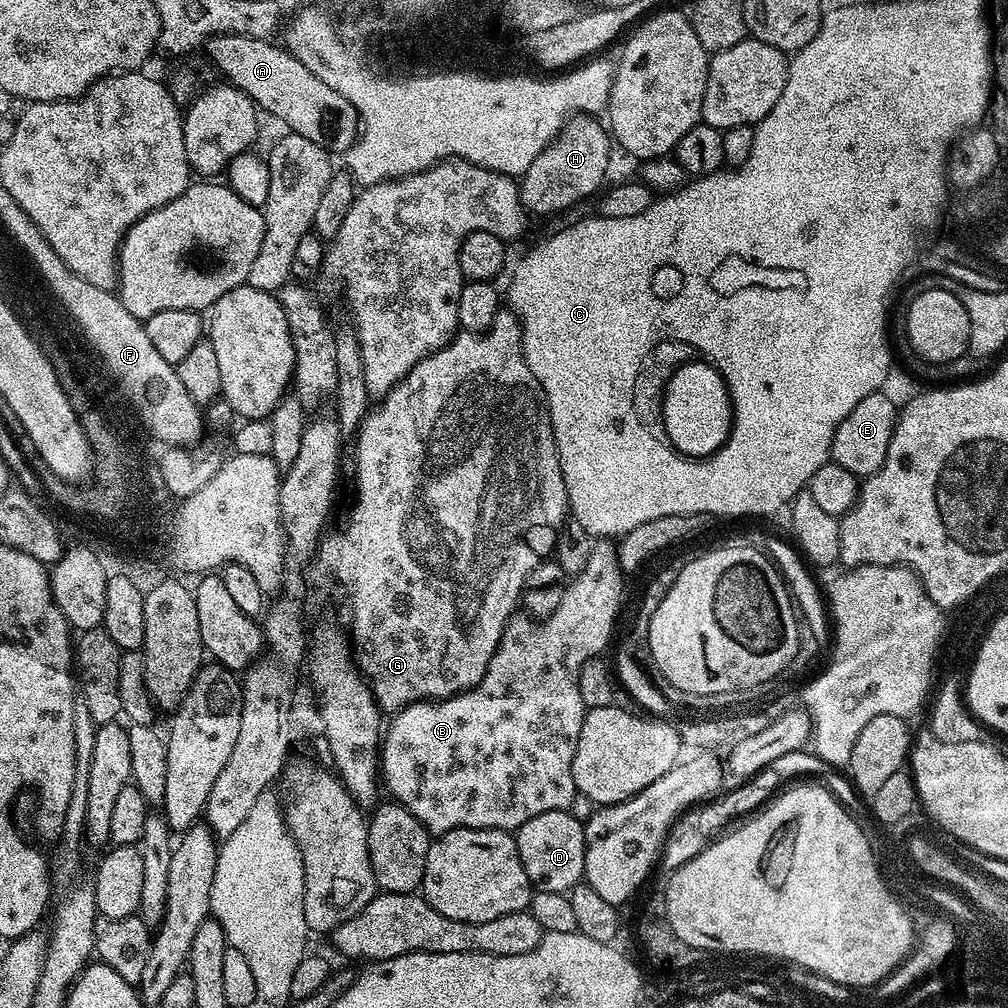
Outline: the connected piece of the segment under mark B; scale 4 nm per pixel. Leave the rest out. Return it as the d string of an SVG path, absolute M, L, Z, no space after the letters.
M596 542L592 545L586 566L578 573L575 573L567 581L562 602L550 615L543 617L542 622L527 614L513 615L507 626L504 628L502 638L498 642L498 650L490 658L490 666L486 666L486 674L482 682L478 682L467 692L460 692L449 700L420 700L400 709L387 721L386 731L382 736L382 784L388 787L388 792L395 803L400 804L422 826L429 834L449 832L455 828L493 828L503 832L515 833L530 818L538 818L538 814L546 814L550 810L567 812L571 809L577 790L574 786L574 774L572 763L574 762L574 750L578 746L578 734L582 734L582 722L584 721L585 707L582 702L582 693L578 690L578 674L582 674L582 666L593 660L595 656L601 655L604 647L612 640L612 627L616 624L616 615L620 612L620 603L624 600L625 573L620 570L620 563L616 557L617 545L612 542Z

